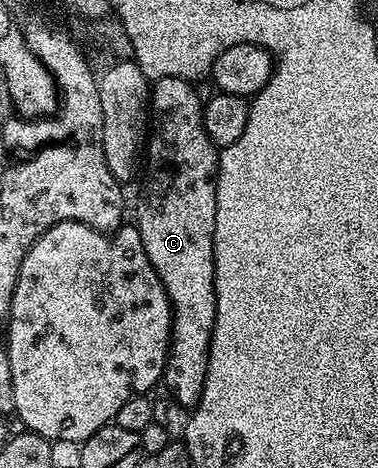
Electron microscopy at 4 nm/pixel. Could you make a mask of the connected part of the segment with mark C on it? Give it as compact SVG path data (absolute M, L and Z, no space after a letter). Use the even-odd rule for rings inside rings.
M173 73L169 77L161 77L154 80L151 87L151 102L149 104L149 138L145 144L145 171L147 176L143 179L143 192L139 195L139 204L135 207L134 226L139 228L141 241L145 245L145 253L161 279L165 287L167 299L171 303L171 342L167 348L167 363L163 366L162 382L167 383L166 394L172 400L176 399L186 409L194 409L198 403L201 393L205 389L205 373L209 365L209 349L211 348L211 334L215 328L215 218L217 217L217 193L215 192L215 181L219 170L219 151L213 141L209 141L209 133L203 128L203 104L199 99L195 87L187 79L182 79L179 73Z

